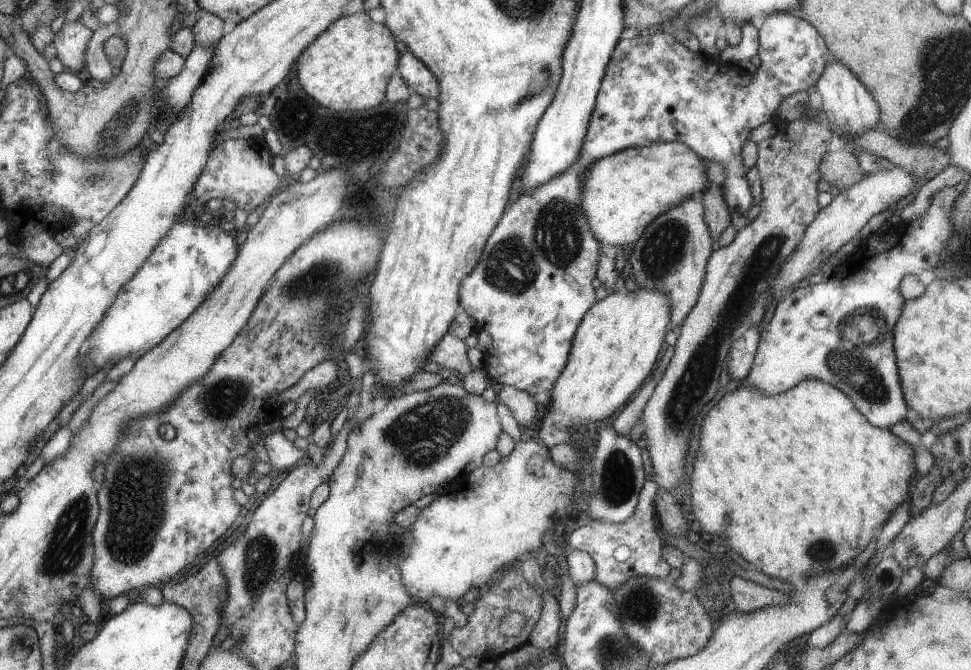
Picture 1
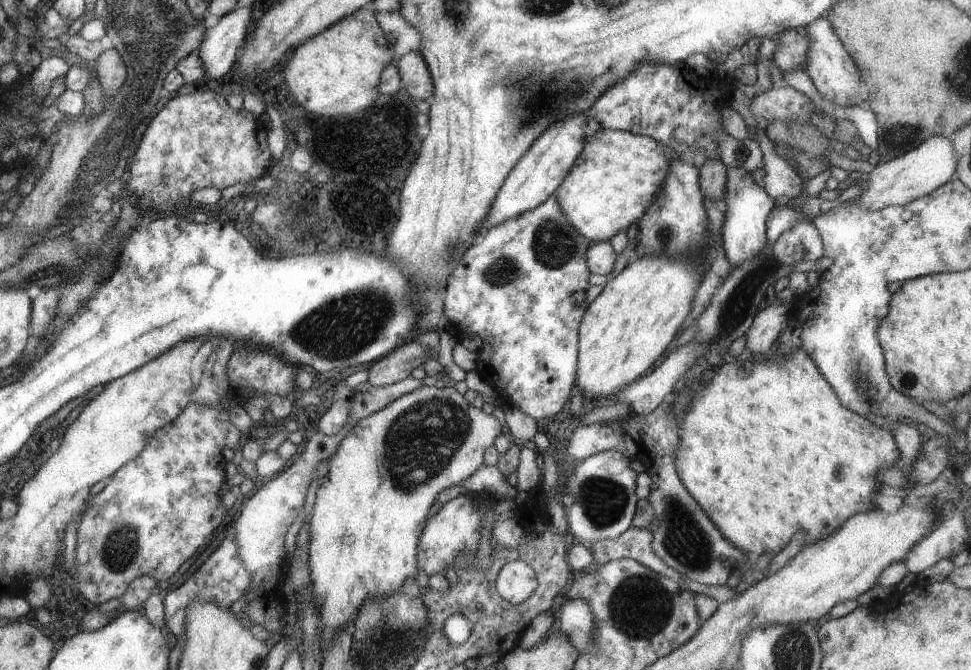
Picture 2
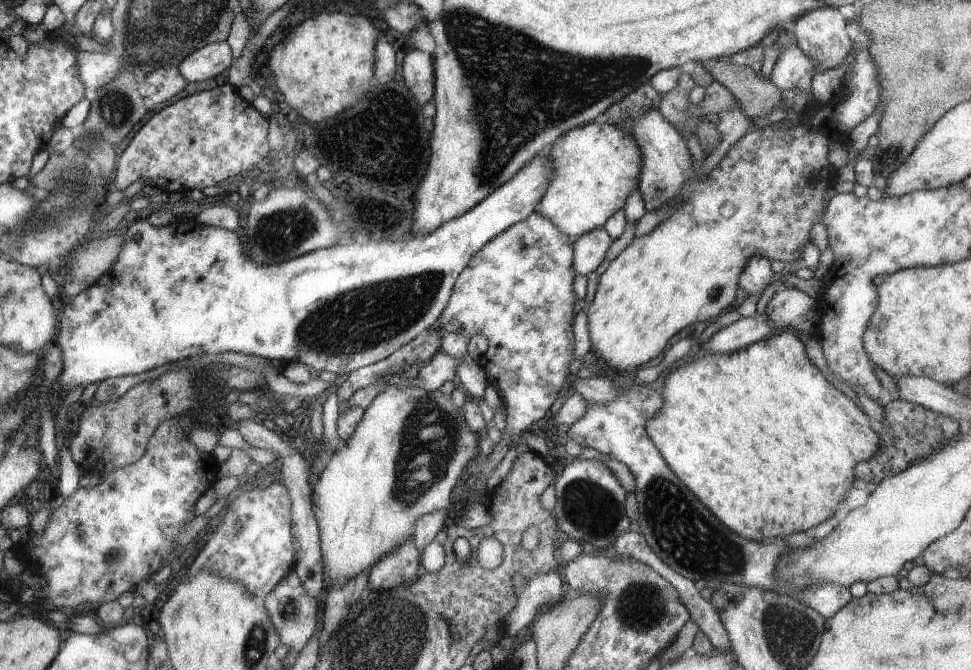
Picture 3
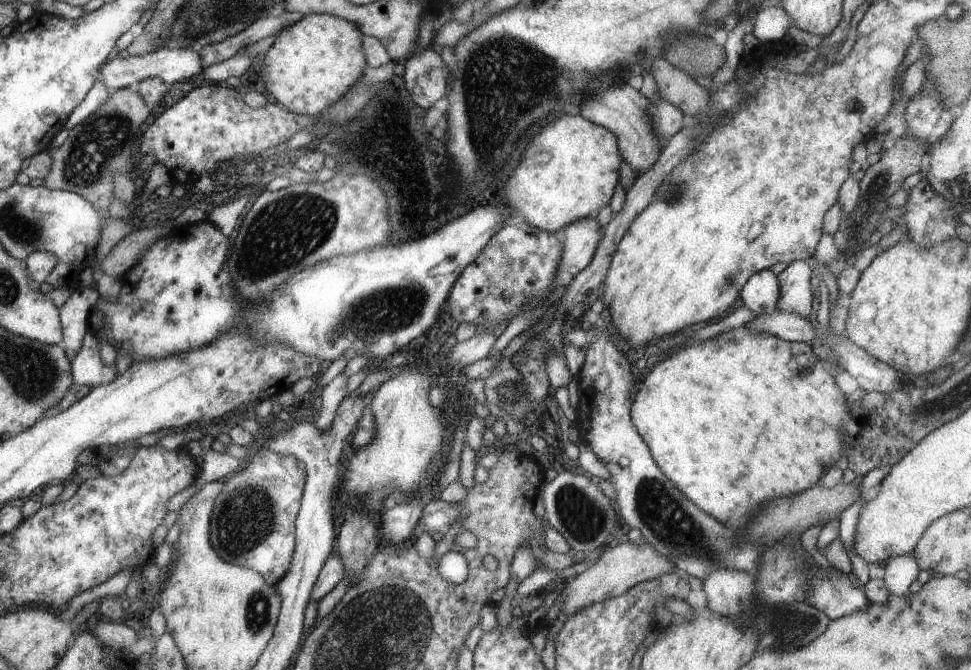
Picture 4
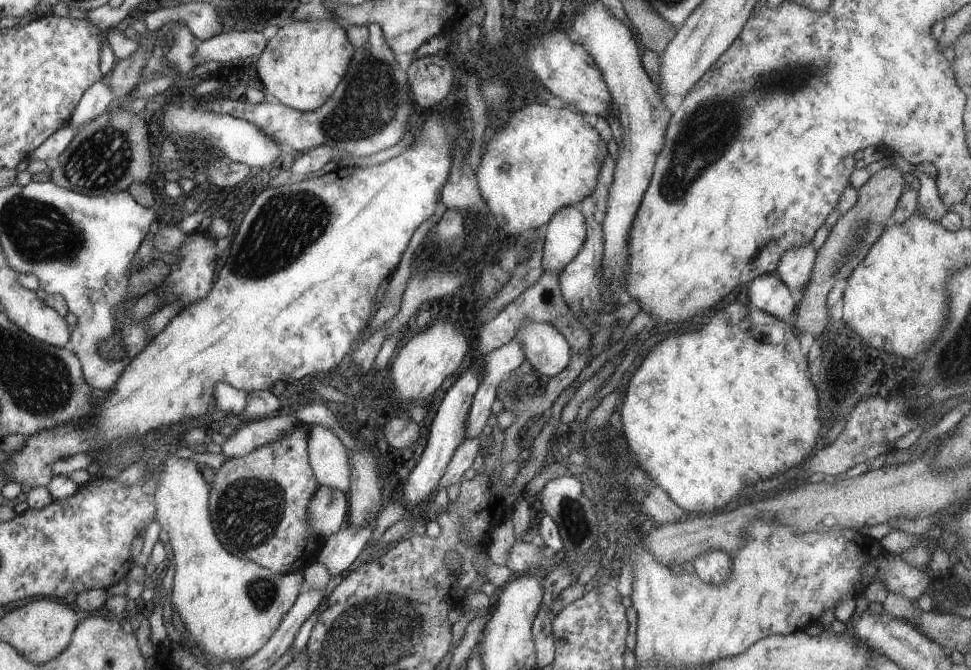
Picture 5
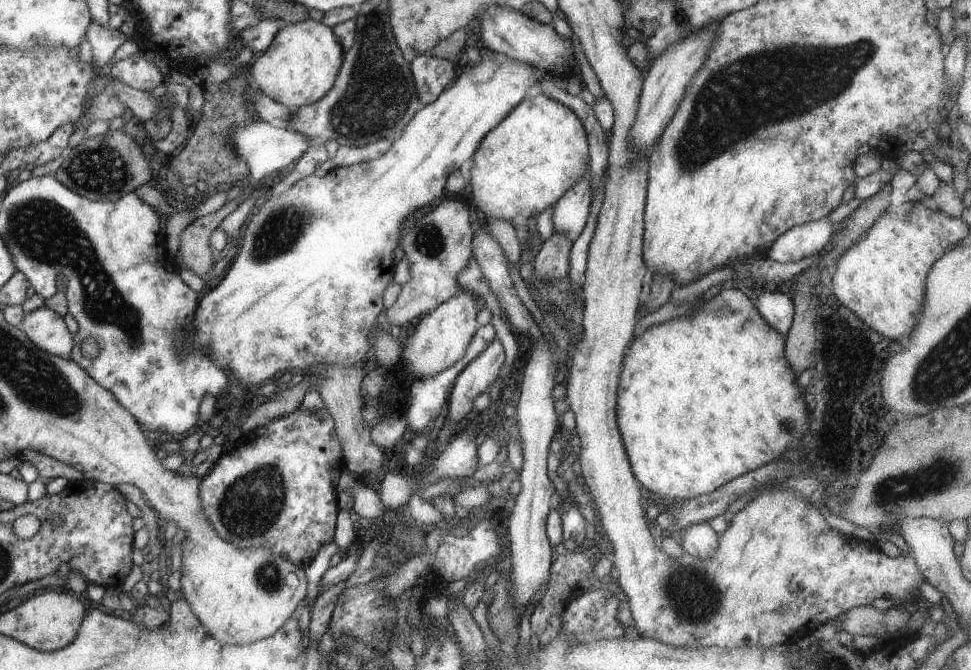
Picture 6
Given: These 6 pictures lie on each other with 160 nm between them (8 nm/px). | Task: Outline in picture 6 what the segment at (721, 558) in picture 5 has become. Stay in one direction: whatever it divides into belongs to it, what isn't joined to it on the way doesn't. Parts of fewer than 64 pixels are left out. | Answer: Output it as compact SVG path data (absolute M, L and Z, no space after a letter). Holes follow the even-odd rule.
M696 523L690 525L684 536L682 536L682 540L678 538L677 542L685 552L692 554L696 559L704 561L713 558L719 546L719 541L719 534L710 525Z

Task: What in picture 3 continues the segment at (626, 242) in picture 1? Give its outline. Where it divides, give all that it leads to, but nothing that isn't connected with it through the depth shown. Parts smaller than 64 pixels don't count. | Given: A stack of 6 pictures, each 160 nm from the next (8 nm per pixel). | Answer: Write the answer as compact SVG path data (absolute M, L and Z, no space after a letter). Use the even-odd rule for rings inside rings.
M588 122L564 132L545 151L552 178L536 206L536 214L544 214L544 218L572 239L594 228L603 228L611 216L624 209L630 192L638 187L640 148L632 134L620 127Z

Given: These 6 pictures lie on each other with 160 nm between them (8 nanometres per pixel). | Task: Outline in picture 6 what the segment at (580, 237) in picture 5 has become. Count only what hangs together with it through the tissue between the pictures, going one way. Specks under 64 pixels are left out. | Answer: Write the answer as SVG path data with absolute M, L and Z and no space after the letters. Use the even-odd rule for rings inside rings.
M586 172L575 185L564 193L564 196L554 203L553 234L566 235L572 245L582 234L588 222L588 216L590 216L592 195L589 184L589 175Z

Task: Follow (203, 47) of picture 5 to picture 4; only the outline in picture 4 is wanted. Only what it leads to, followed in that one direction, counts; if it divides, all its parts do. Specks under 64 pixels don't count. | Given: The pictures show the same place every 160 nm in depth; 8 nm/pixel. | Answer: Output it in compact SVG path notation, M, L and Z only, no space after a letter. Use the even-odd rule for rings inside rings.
M191 46L178 50L169 50L167 47L159 48L153 53L144 56L130 56L130 58L112 58L100 69L98 79L101 79L108 88L119 90L120 88L130 88L131 84L142 82L148 78L160 78L168 85L175 84L180 80L191 78L201 72L202 58L198 51Z

